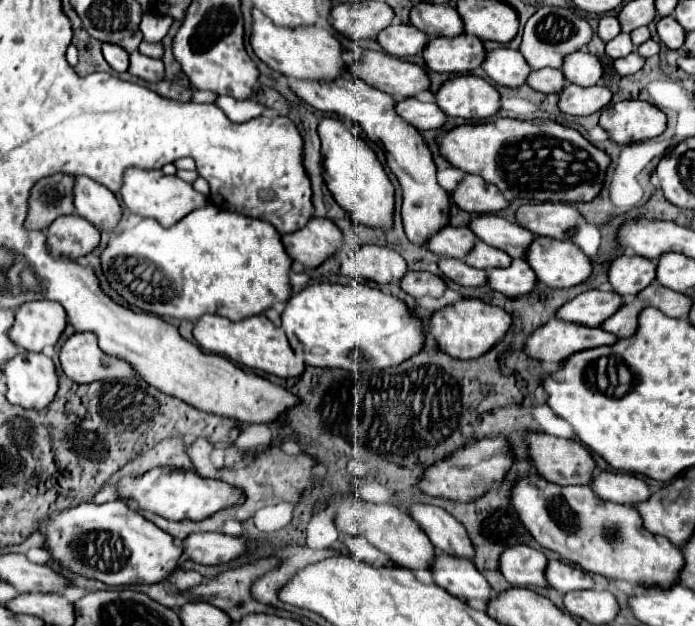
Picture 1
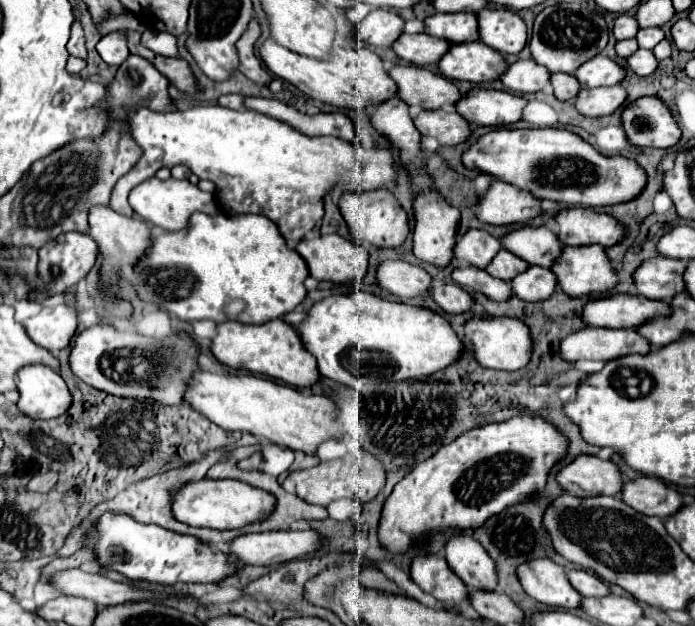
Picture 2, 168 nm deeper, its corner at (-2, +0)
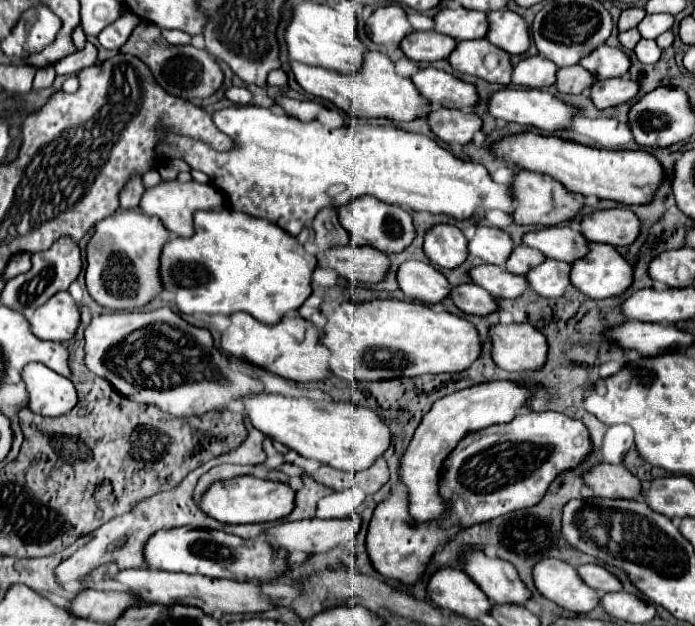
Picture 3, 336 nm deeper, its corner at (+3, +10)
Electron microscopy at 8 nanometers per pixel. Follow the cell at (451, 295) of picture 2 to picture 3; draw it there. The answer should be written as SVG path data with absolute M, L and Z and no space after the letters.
M461 284L451 292L455 306L463 310L465 314L475 314L475 316L487 316L493 312L499 312L499 302L483 288L477 284Z

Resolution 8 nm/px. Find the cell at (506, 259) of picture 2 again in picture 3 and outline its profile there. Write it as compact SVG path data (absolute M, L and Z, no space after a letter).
M517 246L515 252L509 256L505 268L511 274L527 274L531 268L539 266L543 260L545 260L545 256L539 250L529 248L529 246Z

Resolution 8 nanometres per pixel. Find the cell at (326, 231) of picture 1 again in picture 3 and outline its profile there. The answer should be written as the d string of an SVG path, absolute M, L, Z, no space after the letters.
M353 244L327 250L325 260L343 278L349 278L361 284L383 282L391 268L391 260L385 254L375 252L375 248L359 248Z

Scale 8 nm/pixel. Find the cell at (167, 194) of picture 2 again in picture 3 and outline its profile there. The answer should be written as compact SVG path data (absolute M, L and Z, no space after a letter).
M163 180L161 184L145 190L139 206L145 214L157 216L163 222L163 226L167 226L169 232L187 238L187 236L193 236L193 214L197 210L225 208L225 196L219 190L215 190L211 184L199 184L195 180L187 184L179 184L177 180Z

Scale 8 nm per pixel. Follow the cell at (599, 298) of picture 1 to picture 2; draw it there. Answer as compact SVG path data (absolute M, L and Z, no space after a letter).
M612 294L588 300L582 308L582 322L604 328L634 328L640 326L648 314L660 314L660 310L664 310L660 300L648 300L632 294Z

